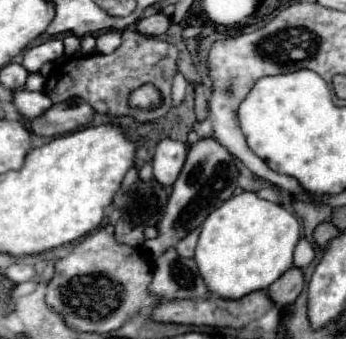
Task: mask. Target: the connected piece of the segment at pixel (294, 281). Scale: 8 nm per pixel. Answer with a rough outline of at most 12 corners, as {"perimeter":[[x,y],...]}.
{"perimeter":[[300,268],[288,270],[266,292],[278,306],[290,306],[304,288]]}

